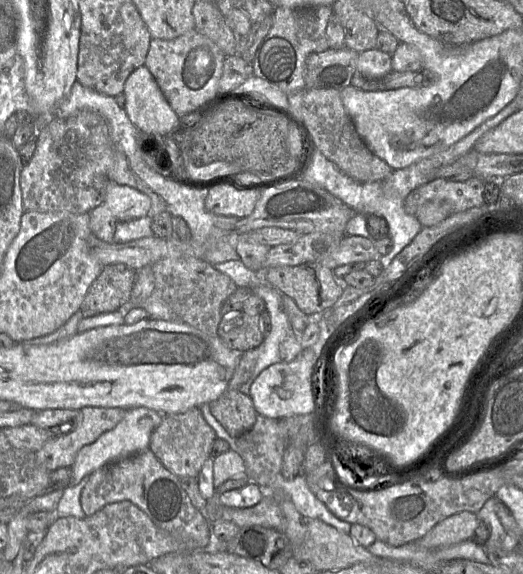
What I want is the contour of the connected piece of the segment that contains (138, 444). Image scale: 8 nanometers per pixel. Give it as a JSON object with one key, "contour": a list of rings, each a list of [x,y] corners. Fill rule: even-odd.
{"contour":[[[146,407],[128,409],[124,418],[113,429],[103,433],[95,442],[85,445],[79,450],[70,467],[72,478],[69,486],[75,486],[83,478],[108,464],[149,449],[151,435],[160,425],[162,417],[162,414]]]}

